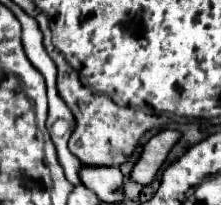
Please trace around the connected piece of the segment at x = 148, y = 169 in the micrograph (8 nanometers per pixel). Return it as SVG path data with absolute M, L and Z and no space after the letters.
M160 130L156 132L144 146L142 146L142 152L130 172L130 180L132 182L138 182L142 186L150 184L154 174L158 172L158 168L162 166L162 162L166 160L170 148L178 142L180 138L180 132L176 130Z

